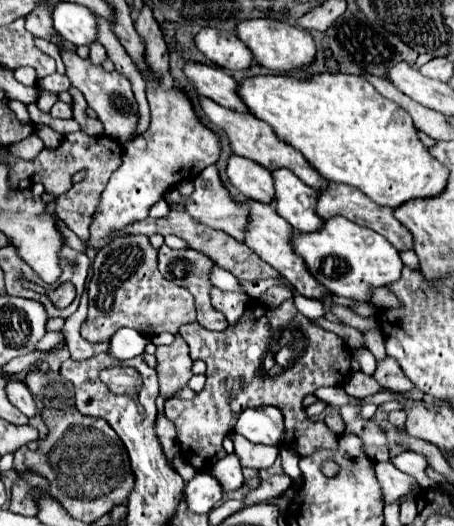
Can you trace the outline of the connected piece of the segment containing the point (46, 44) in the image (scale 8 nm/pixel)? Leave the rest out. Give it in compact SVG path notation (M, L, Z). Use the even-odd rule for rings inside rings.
M36 41L36 47L40 47L50 57L54 57L56 67L58 67L58 73L64 73L64 63L62 63L62 57L60 57L60 49L54 43L50 43L50 41Z

